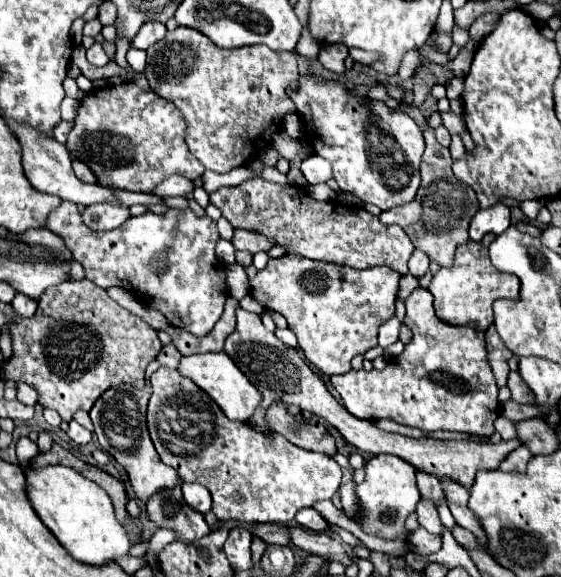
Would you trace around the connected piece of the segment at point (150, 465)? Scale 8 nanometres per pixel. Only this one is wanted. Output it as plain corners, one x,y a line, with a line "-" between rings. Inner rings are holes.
148,379
144,389
132,389
132,385
118,385
102,393
100,399
94,403
94,407
90,409
90,419
94,423
94,433
98,437
100,447
106,453
110,453
126,469
136,497
144,503
152,497
152,493
162,489
174,489
176,485
182,483
178,473
160,461
150,441
148,427
146,427
146,405
148,405
150,393
152,393
152,387

